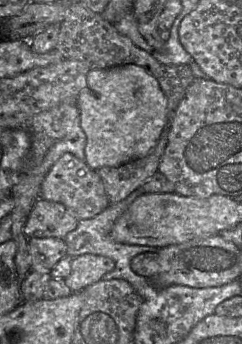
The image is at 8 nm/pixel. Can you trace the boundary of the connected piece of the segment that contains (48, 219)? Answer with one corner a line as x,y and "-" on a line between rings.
39,198
22,231
28,237
64,239
76,228
78,221
63,204

